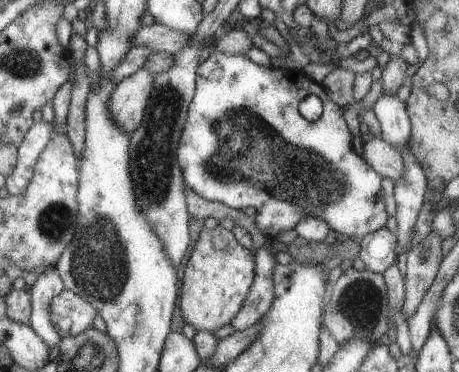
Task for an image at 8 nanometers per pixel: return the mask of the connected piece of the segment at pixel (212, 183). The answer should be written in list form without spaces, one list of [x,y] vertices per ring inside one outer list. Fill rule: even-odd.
[[[212,51],[205,59],[204,63],[197,66],[194,85],[194,94],[189,102],[189,107],[185,116],[185,125],[179,134],[177,142],[176,160],[179,164],[184,184],[196,195],[207,201],[218,201],[231,207],[231,209],[247,209],[253,207],[261,213],[261,219],[265,225],[261,225],[261,231],[269,237],[273,237],[283,231],[293,229],[305,217],[316,217],[324,221],[328,228],[339,234],[339,238],[350,235],[351,237],[360,237],[368,233],[377,231],[385,225],[387,213],[383,203],[383,193],[381,192],[381,177],[367,165],[361,156],[355,155],[351,145],[352,135],[347,130],[345,120],[343,119],[343,108],[337,107],[335,103],[327,97],[321,85],[311,81],[302,71],[289,70],[287,68],[261,67],[255,65],[247,59],[246,55],[225,55],[219,51]],[[308,95],[316,95],[322,103],[322,112],[317,120],[309,122],[305,120],[297,110],[297,103],[305,99]]]

